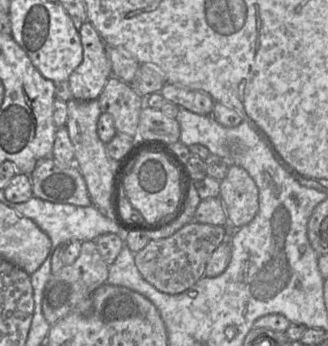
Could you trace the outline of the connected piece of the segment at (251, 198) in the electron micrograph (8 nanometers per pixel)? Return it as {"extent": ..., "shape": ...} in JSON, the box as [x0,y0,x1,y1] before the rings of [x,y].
{"extent":[220,165,259,228],"shape":[[[231,165],[220,182],[220,198],[228,222],[238,228],[250,223],[259,210],[258,187],[250,174],[237,165]]]}

